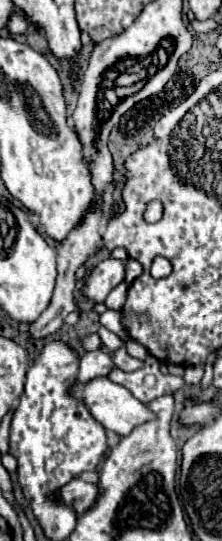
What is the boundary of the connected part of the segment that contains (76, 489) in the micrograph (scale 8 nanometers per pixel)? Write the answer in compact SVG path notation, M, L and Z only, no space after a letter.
M72 479L60 491L60 497L70 507L74 507L78 515L84 515L84 511L88 511L92 503L96 503L96 495L100 495L100 489L96 487L96 483L86 483L82 479Z

